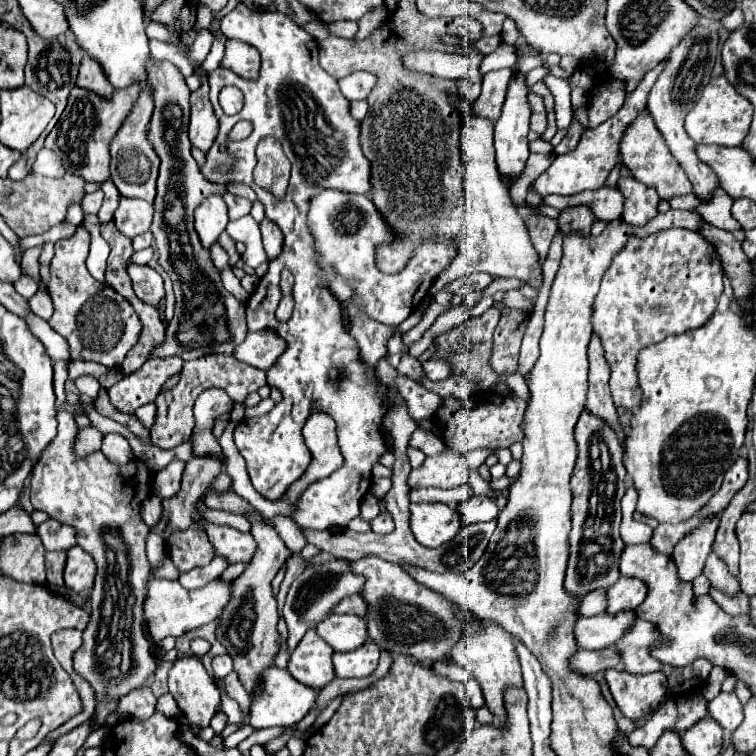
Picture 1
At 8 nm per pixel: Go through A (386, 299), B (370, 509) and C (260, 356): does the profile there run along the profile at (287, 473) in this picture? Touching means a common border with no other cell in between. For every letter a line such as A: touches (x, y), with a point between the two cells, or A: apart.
A: touches (312, 233)
B: touches (360, 503)
C: touches (279, 335)

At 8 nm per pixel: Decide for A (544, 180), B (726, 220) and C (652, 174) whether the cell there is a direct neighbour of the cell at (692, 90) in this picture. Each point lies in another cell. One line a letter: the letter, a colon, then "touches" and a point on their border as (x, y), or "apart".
A: touches (653, 84)
B: touches (712, 193)
C: touches (670, 149)

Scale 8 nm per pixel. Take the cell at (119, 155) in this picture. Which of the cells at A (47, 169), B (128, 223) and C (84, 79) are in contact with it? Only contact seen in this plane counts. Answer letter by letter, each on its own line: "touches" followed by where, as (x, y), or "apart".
A: apart
B: touches (138, 198)
C: apart

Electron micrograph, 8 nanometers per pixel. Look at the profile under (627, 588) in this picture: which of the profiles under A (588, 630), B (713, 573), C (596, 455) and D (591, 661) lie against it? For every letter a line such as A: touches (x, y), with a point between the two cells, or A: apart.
A: touches (620, 611)
B: apart
C: touches (613, 584)
D: apart

